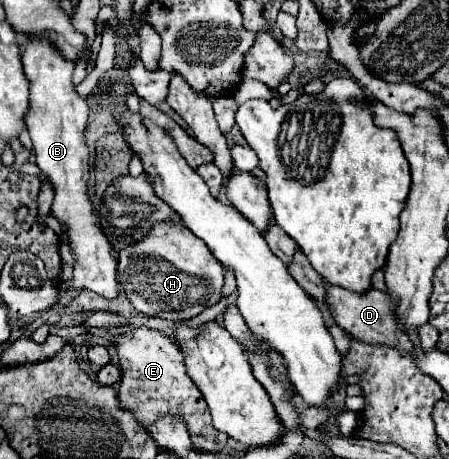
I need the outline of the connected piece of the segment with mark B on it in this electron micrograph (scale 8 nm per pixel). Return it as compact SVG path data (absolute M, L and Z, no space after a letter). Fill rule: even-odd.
M24 39L24 43L26 51L22 55L22 65L24 75L30 81L30 109L24 121L26 131L30 133L34 143L36 165L42 173L46 173L48 183L54 189L54 203L50 213L68 233L68 245L76 261L74 279L106 299L116 299L120 295L120 283L116 277L118 253L110 245L108 237L102 233L94 203L90 199L90 157L84 141L88 105L74 91L74 65L72 61L62 59L56 49L44 39Z

